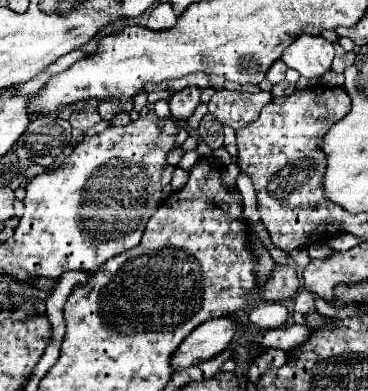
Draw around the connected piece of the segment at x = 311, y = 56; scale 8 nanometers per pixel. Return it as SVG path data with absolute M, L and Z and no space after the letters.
M302 34L282 54L282 62L304 78L320 78L330 70L334 46L322 36Z

